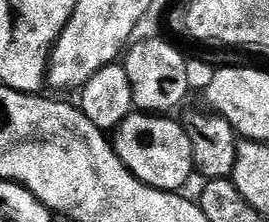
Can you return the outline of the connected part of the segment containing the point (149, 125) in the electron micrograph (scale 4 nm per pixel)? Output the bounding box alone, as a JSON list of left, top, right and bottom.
[112,113,195,191]

